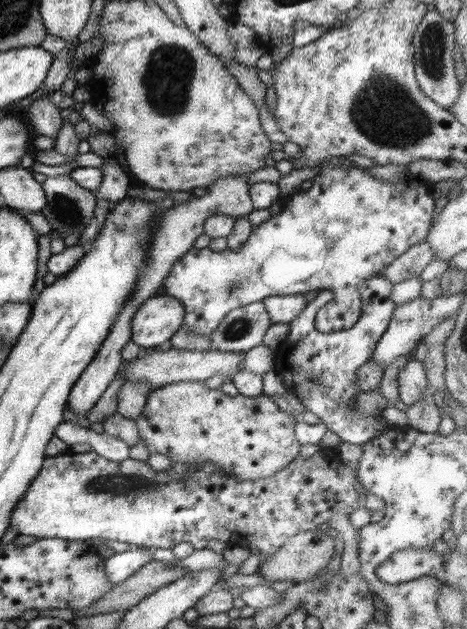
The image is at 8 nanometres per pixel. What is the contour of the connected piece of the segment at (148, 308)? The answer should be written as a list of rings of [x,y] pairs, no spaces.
[[[168,295],[148,299],[136,311],[131,341],[143,349],[152,349],[171,341],[185,321],[185,308]]]

